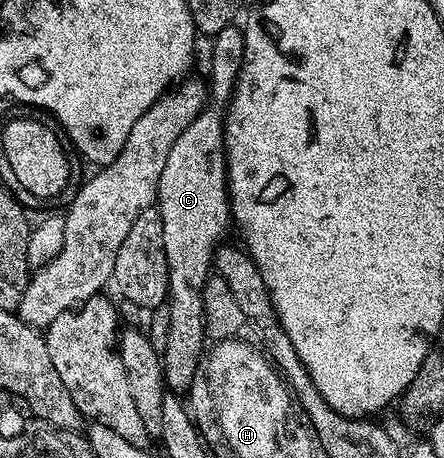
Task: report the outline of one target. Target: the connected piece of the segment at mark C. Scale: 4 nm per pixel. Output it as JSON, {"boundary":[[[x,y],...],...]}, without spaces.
{"boundary":[[[237,24],[224,27],[224,31],[213,34],[214,46],[210,49],[210,77],[208,76],[208,101],[205,109],[184,127],[180,139],[168,153],[168,163],[160,174],[160,187],[156,208],[160,223],[164,227],[164,255],[168,263],[168,310],[170,309],[170,330],[166,333],[166,346],[160,349],[162,359],[162,380],[171,394],[189,394],[196,379],[202,350],[206,344],[206,304],[202,302],[202,289],[212,275],[214,255],[227,240],[226,232],[232,229],[230,215],[230,187],[226,183],[226,118],[223,107],[229,106],[238,81],[238,72],[244,63],[245,32]]]}

